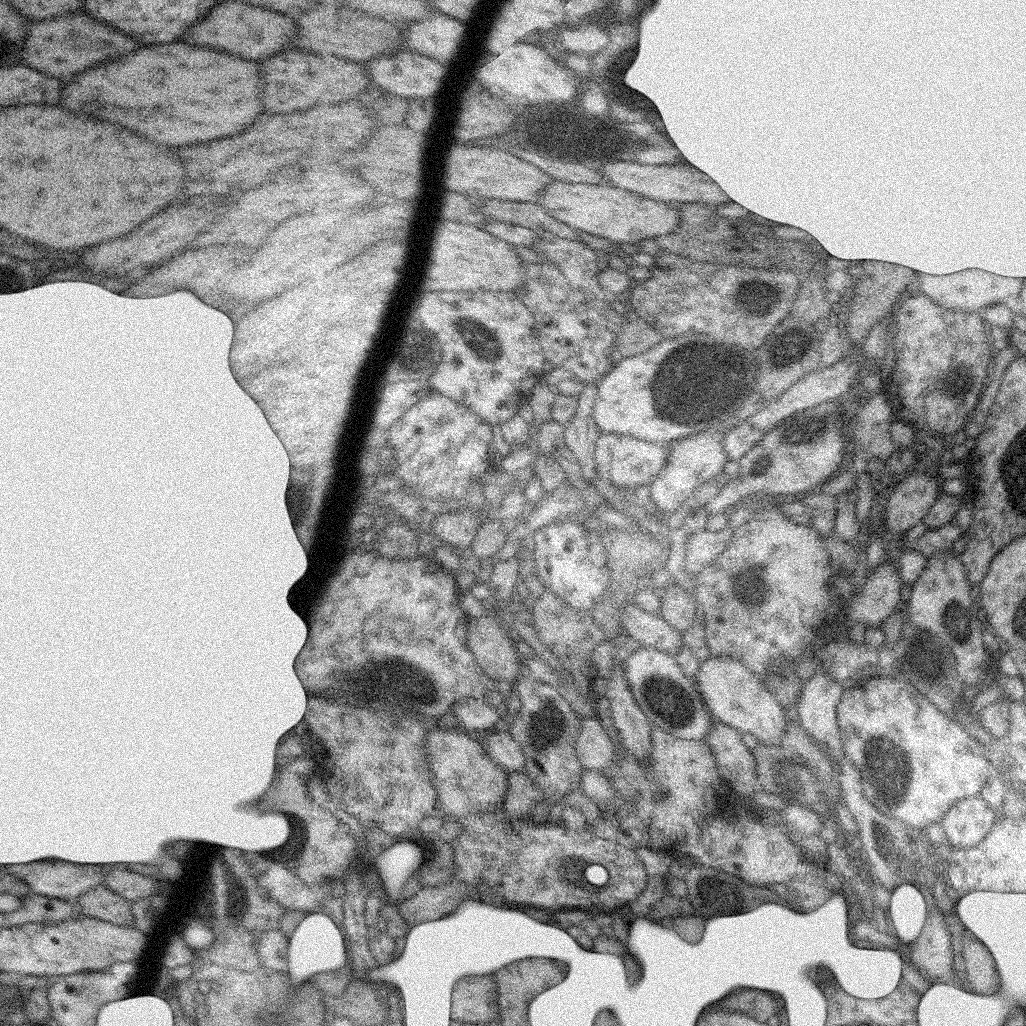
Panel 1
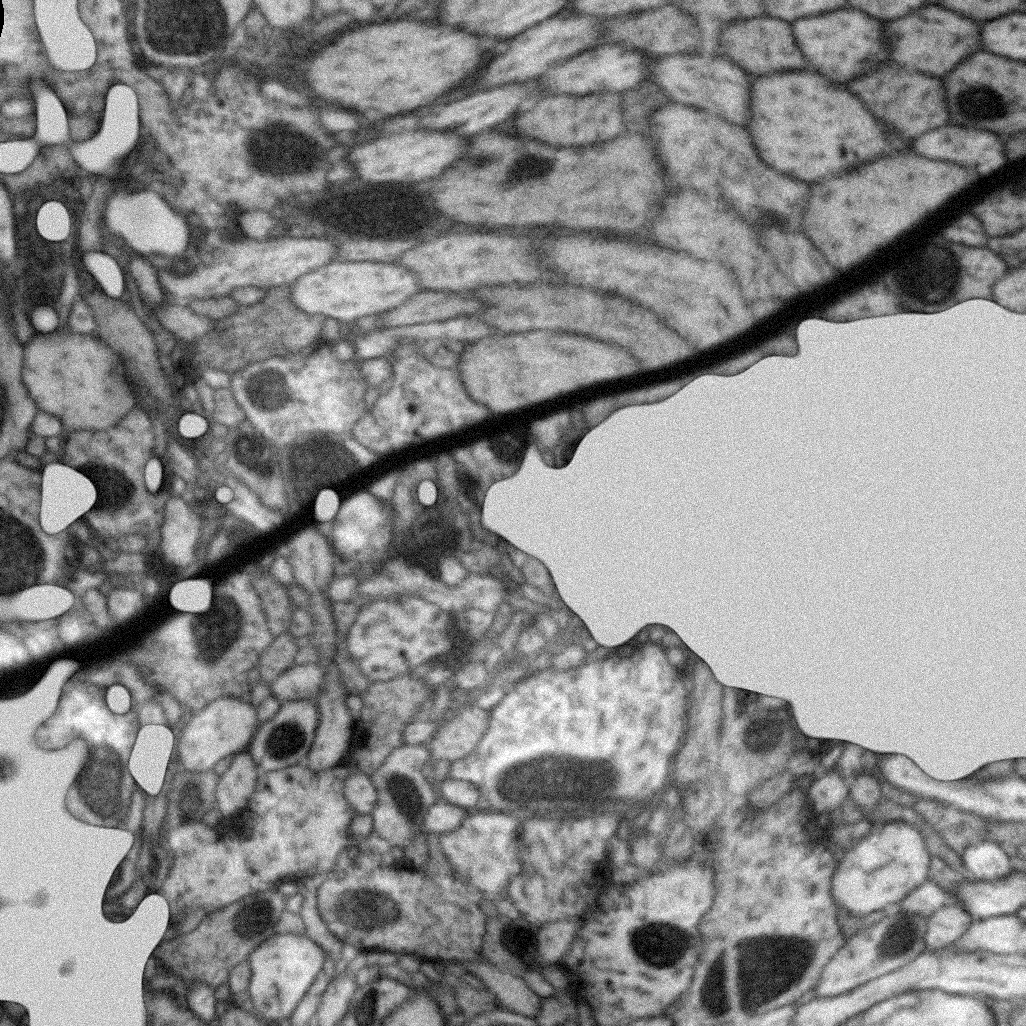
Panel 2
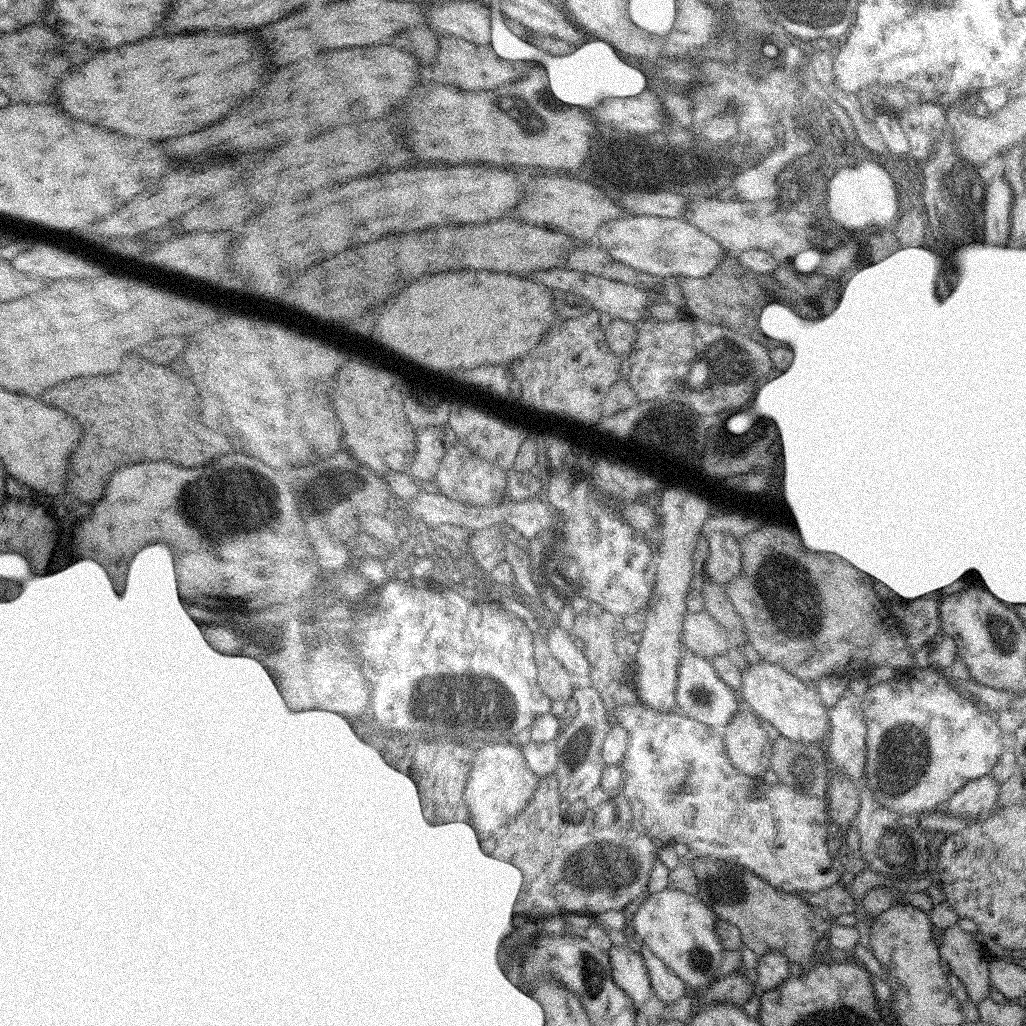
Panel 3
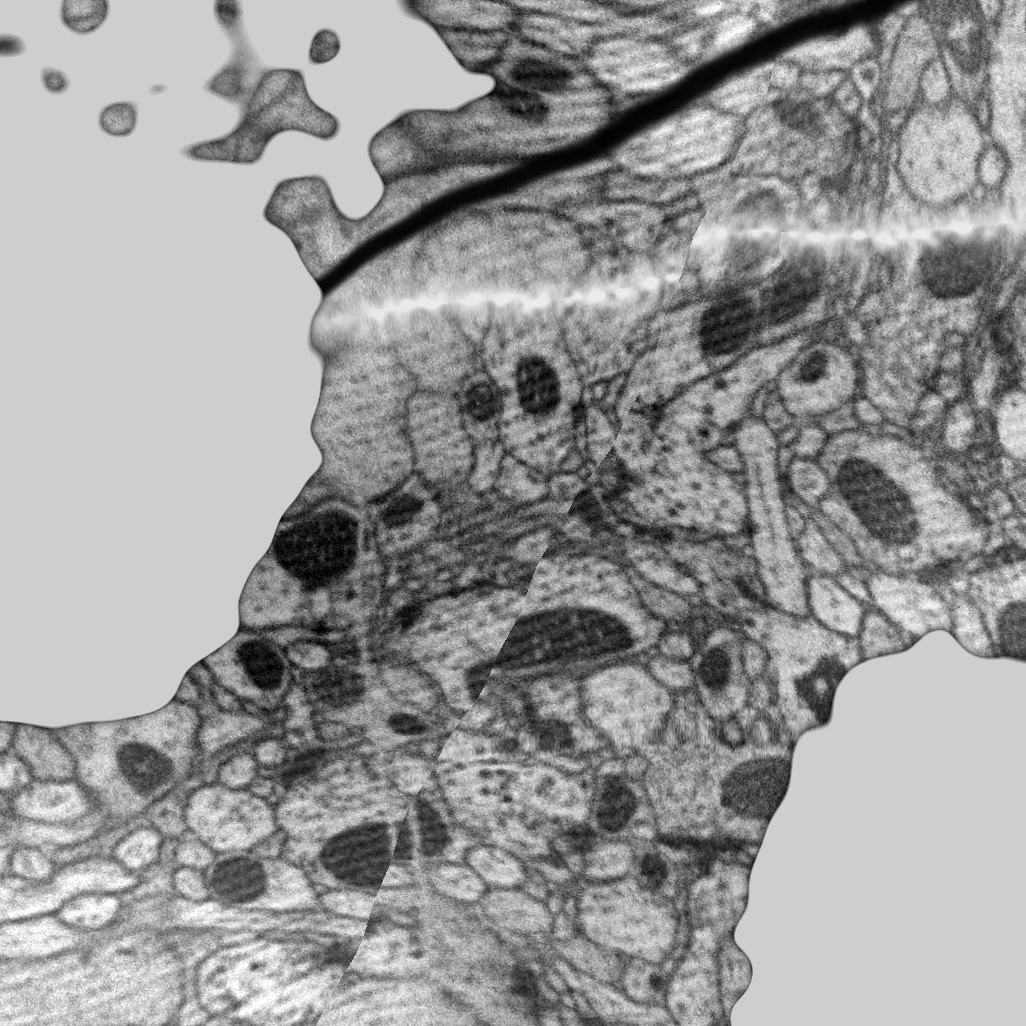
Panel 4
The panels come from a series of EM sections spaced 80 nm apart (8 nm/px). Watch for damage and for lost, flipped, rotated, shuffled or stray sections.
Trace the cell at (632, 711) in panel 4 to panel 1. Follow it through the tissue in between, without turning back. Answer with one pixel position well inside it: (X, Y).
(467, 778)

